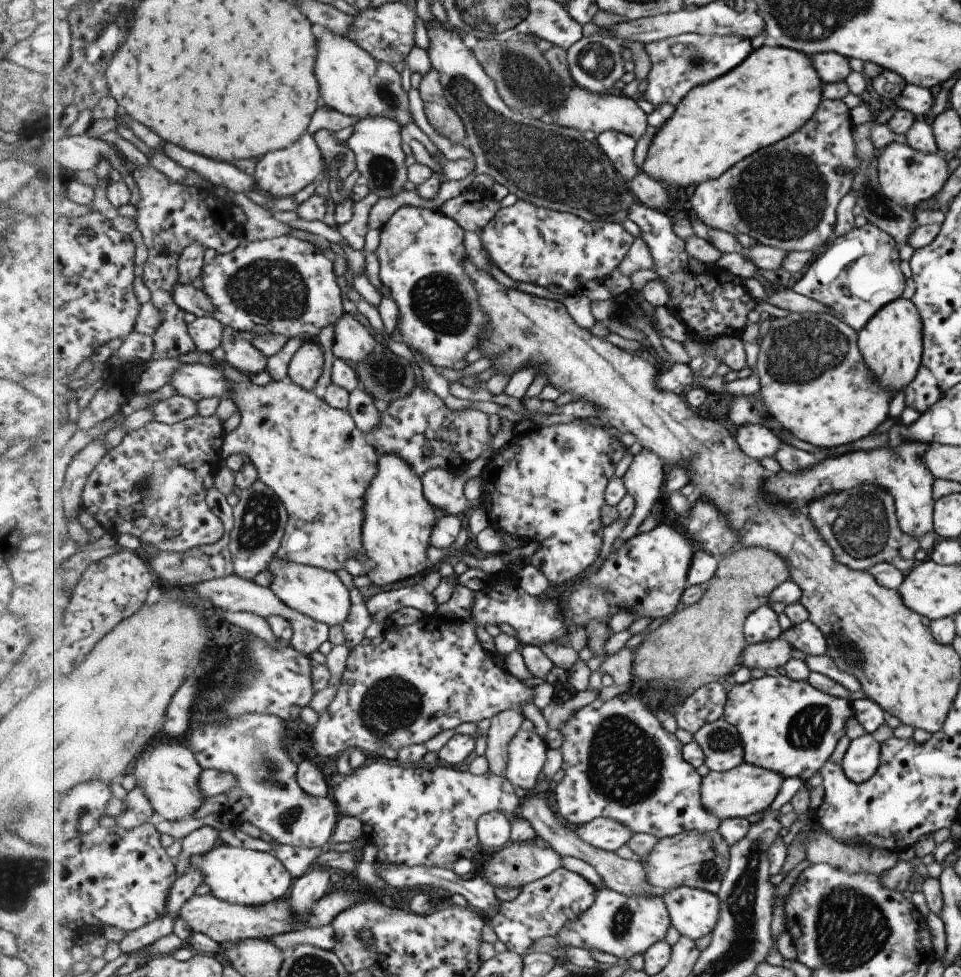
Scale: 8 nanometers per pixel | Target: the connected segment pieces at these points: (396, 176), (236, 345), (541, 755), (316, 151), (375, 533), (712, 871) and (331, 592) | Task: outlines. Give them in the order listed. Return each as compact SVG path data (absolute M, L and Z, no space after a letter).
M376 116L376 118L366 118L361 120L360 124L355 127L356 132L352 139L348 141L349 148L356 155L357 169L362 174L362 180L365 181L371 192L376 192L382 200L384 198L396 198L402 192L408 192L404 189L408 180L408 166L406 152L404 152L404 142L409 139L406 129L398 120L386 118L386 116Z
M226 328L221 347L226 352L226 362L246 372L246 375L257 375L268 368L269 357L261 352L252 341L246 340L242 332L234 328Z
M520 730L511 743L508 778L521 790L529 792L534 789L548 761L549 750L546 740L538 732Z
M306 132L306 135L302 136L293 146L272 152L258 162L257 172L254 176L263 194L278 199L288 196L295 197L296 194L304 192L307 186L322 180L330 163L326 162L324 152L314 135L314 133Z
M396 453L379 456L378 473L366 492L366 526L364 548L376 563L376 585L384 586L407 578L422 578L432 567L428 548L438 526L441 513L427 500L423 478L404 457Z
M684 831L679 836L663 837L645 862L647 880L650 885L661 891L693 887L718 895L731 868L731 848L719 831L714 833Z
M278 558L268 569L275 574L275 584L272 584L271 588L285 604L320 622L326 622L328 626L346 625L352 615L354 604L350 594L351 588L336 574L336 571L298 562L290 563Z

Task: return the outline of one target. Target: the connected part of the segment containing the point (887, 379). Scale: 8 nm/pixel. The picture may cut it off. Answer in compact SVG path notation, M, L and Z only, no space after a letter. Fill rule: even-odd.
M899 297L886 304L859 332L864 360L876 368L875 378L883 387L898 392L916 377L923 356L923 323L911 300Z

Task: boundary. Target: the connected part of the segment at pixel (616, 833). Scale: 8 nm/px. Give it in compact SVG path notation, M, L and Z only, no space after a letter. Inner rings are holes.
M598 818L590 823L576 827L577 834L582 841L592 844L604 851L616 851L628 844L634 836L624 824L610 818Z

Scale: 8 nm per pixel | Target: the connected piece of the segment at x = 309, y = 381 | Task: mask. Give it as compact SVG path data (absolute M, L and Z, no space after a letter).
M308 339L291 360L289 374L303 388L321 392L316 387L316 382L324 374L324 364L326 364L324 348L317 340Z

